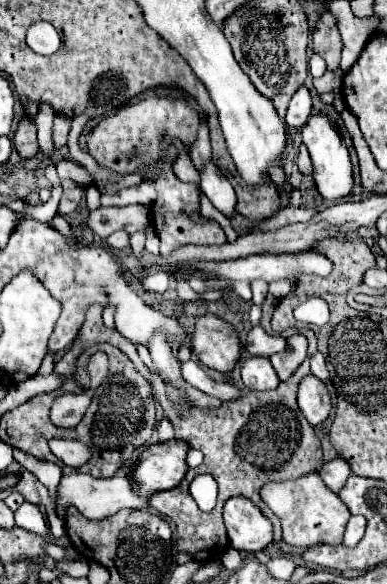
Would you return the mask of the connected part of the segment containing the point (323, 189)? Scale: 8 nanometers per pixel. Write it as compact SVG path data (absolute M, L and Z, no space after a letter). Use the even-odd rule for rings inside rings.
M313 114L307 120L307 126L301 128L303 144L307 146L311 160L313 160L313 178L319 194L325 200L339 200L351 192L353 186L353 172L351 172L351 158L347 148L343 146L343 140L335 128L335 124L329 120L327 114Z

